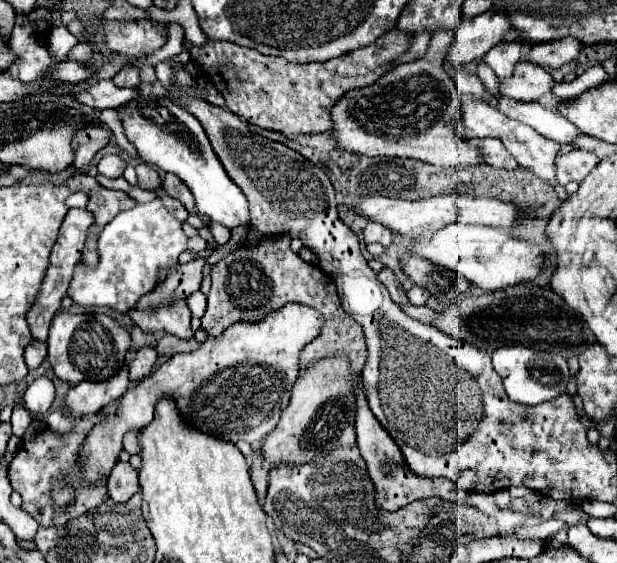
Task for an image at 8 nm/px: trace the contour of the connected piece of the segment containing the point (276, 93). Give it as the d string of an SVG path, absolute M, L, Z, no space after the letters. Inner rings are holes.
M389 30L367 48L359 48L327 62L309 64L293 64L285 58L269 58L257 50L241 48L225 40L207 40L207 44L201 48L187 42L187 48L193 62L197 62L201 70L211 76L233 114L259 128L277 130L285 136L299 136L331 130L329 110L335 104L335 98L339 98L339 94L345 90L367 86L371 80L383 76L393 66L393 60L409 48L409 40L411 38L403 38L403 34Z

